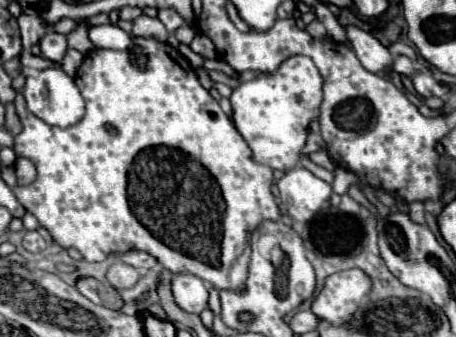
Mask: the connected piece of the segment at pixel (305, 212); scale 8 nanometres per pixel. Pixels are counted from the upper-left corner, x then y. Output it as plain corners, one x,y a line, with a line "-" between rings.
304,167
286,171
278,189
288,215
296,221
310,221
332,195
332,187

